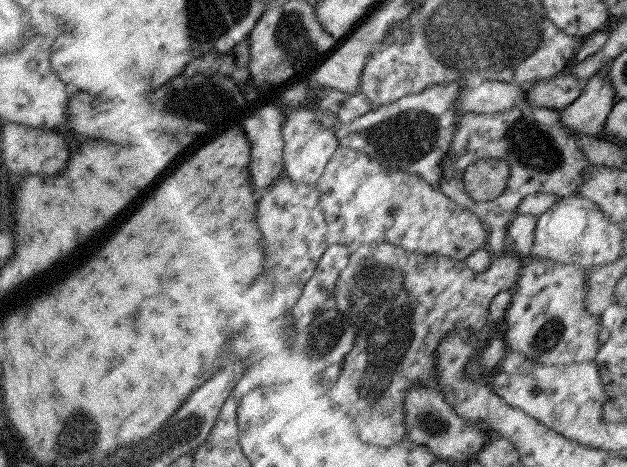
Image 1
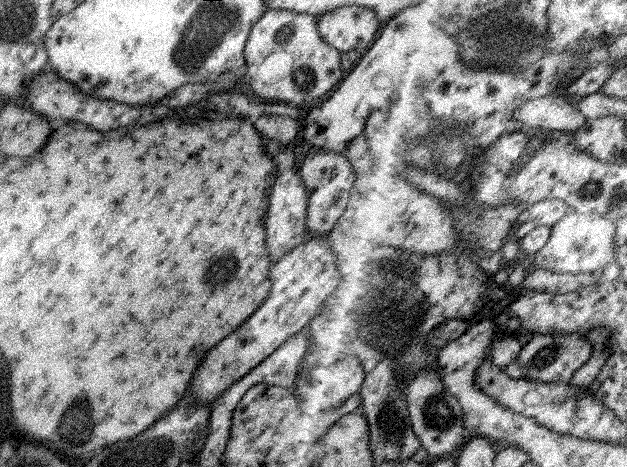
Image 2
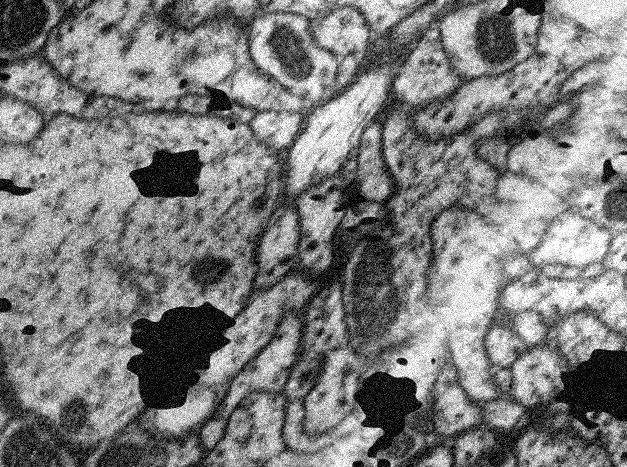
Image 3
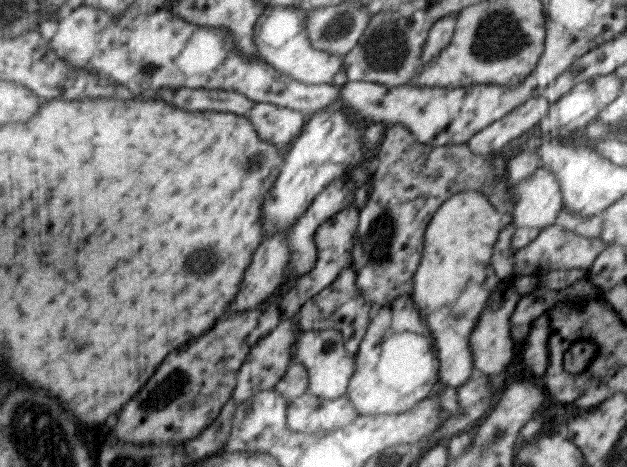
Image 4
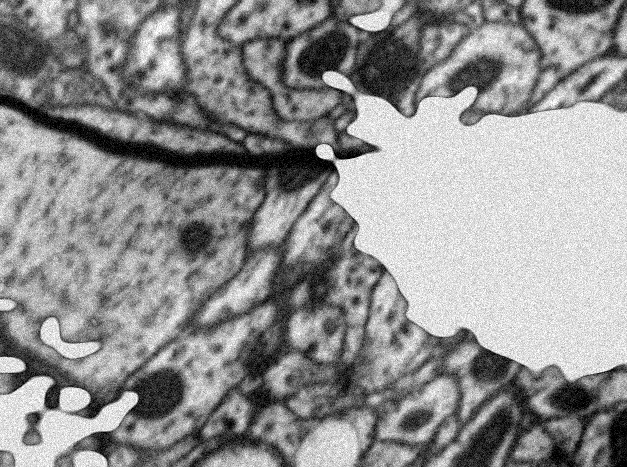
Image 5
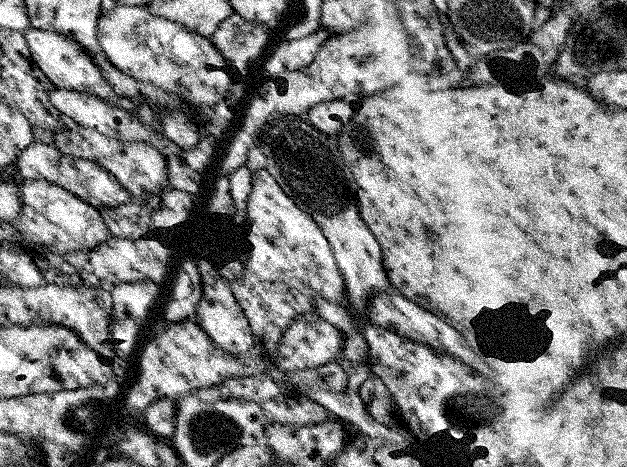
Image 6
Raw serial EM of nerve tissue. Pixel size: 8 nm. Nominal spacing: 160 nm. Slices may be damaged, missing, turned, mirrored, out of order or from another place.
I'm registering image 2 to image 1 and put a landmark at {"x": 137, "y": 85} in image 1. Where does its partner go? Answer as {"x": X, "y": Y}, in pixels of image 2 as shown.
{"x": 134, "y": 90}

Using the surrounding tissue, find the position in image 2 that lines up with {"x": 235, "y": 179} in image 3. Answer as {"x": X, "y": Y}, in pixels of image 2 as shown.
{"x": 238, "y": 179}

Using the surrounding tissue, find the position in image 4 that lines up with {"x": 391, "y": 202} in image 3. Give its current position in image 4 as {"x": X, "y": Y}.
{"x": 396, "y": 193}

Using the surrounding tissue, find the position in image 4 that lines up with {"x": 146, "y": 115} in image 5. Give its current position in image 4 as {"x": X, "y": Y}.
{"x": 152, "y": 92}

